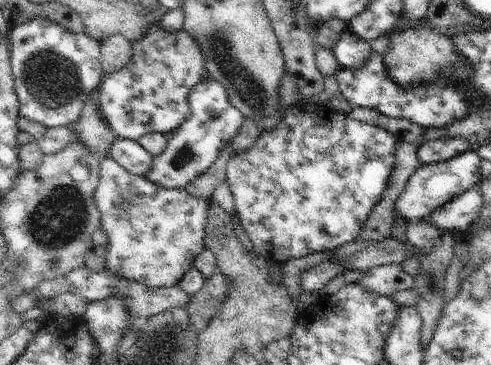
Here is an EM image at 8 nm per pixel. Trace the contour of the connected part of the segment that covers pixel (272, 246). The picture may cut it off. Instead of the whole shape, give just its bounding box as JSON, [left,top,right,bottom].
[226,101,398,265]

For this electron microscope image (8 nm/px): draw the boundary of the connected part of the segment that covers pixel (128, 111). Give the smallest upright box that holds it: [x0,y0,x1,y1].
[95,21,209,141]

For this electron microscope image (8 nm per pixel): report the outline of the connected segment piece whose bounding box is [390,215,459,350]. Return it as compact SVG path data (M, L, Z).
M395 215L394 227L390 236L397 241L406 243L418 248L422 252L422 262L420 263L416 257L411 257L404 261L402 269L410 276L414 277L414 286L412 289L404 292L397 292L392 295L392 300L402 307L415 307L421 316L422 328L420 328L420 346L426 349L430 344L434 331L438 324L438 318L442 314L444 303L444 282L446 282L446 270L450 266L450 259L454 254L454 246L459 241L458 235L448 230L440 230L432 224L428 224L426 220L420 219L411 223L407 223L406 219Z

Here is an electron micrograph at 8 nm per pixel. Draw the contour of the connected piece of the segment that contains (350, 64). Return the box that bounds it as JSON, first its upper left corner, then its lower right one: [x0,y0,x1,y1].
[334,26,373,68]

